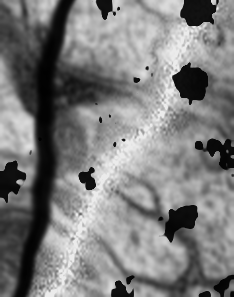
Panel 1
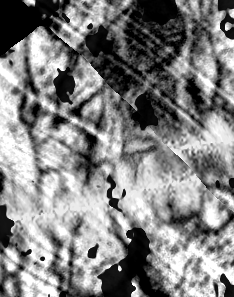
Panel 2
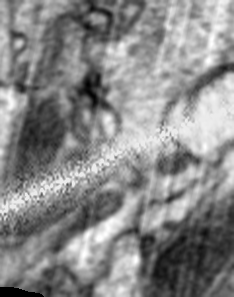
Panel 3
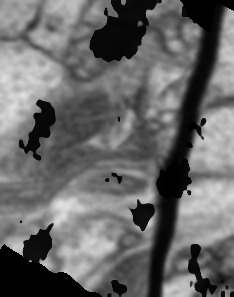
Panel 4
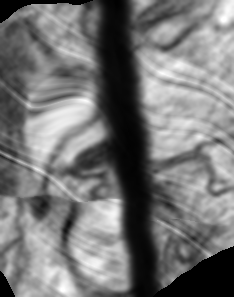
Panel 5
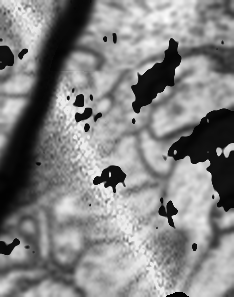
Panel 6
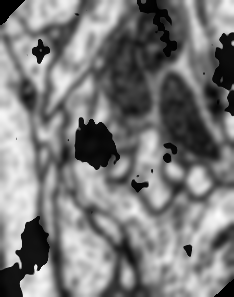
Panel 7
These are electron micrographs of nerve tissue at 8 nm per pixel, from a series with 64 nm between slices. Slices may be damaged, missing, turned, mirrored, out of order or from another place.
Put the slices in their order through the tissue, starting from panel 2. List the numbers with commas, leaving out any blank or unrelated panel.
2, 7, 6, 4, 3, 5, 1

